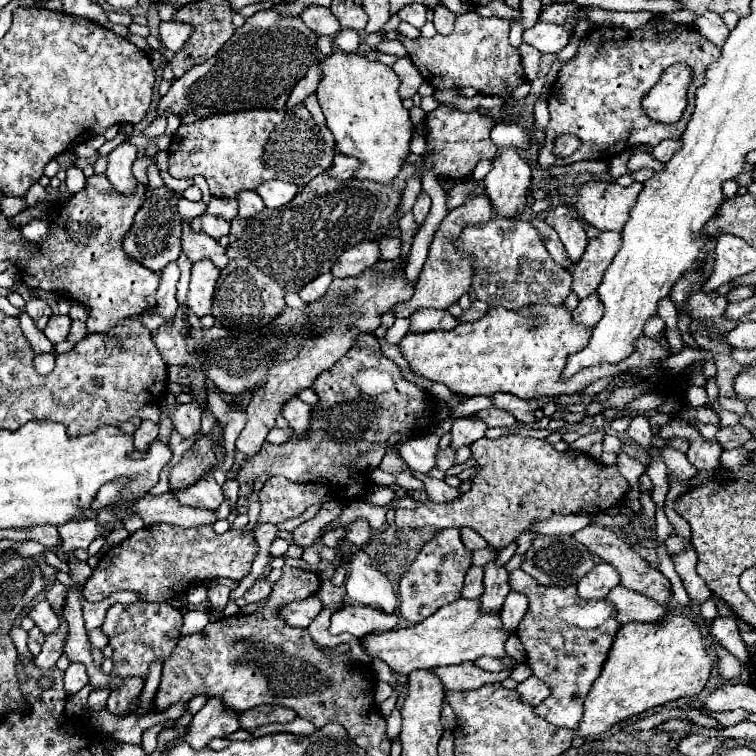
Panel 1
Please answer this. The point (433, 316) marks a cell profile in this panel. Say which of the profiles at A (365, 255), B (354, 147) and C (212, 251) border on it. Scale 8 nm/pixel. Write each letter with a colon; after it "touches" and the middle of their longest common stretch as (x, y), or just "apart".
A: apart
B: apart
C: apart

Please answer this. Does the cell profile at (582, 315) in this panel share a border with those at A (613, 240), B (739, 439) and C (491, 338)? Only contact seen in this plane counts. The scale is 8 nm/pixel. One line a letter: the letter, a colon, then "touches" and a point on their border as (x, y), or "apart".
A: touches (588, 296)
B: apart
C: touches (579, 323)

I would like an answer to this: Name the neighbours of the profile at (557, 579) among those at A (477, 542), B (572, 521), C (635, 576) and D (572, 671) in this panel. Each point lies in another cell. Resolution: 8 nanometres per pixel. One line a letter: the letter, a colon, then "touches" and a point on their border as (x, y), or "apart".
A: apart
B: touches (554, 535)
C: touches (585, 547)
D: touches (541, 583)

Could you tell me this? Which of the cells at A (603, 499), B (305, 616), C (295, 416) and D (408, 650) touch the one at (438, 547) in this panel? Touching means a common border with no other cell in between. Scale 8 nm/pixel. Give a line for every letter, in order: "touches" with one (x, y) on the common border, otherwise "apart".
A: touches (451, 527)
B: apart
C: apart
D: touches (437, 609)

